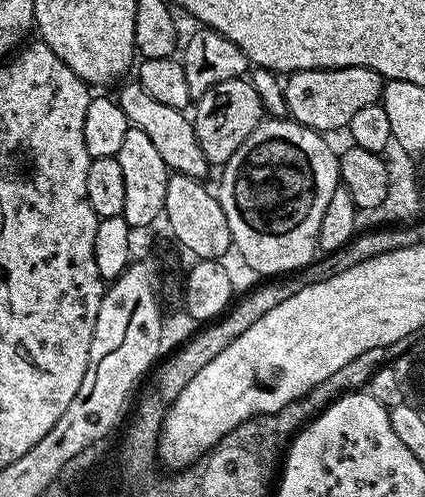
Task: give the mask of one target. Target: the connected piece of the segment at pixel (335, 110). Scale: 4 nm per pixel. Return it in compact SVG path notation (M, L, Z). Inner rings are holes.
M340 67L339 69L309 69L308 71L296 71L285 78L286 81L286 109L295 121L299 121L304 127L314 129L320 134L331 135L337 129L345 130L350 124L352 115L356 111L369 105L376 105L382 99L382 87L384 79L376 71L368 67Z

